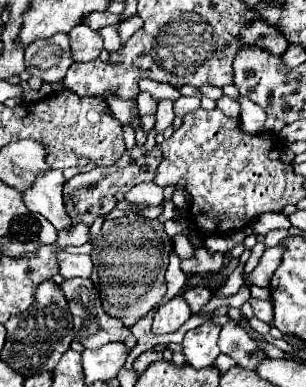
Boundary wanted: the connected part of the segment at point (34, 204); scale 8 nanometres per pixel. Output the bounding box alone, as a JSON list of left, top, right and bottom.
[23,171,73,231]

